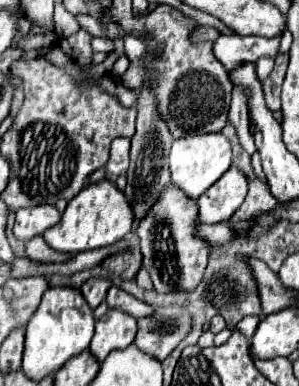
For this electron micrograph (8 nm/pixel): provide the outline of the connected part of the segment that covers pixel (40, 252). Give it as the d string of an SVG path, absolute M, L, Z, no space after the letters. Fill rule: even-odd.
M43 236L31 238L27 242L27 256L35 262L41 264L51 264L51 262L67 262L69 258L73 258L73 254L65 254L65 252L57 252L51 246L47 246L47 242L43 240Z

